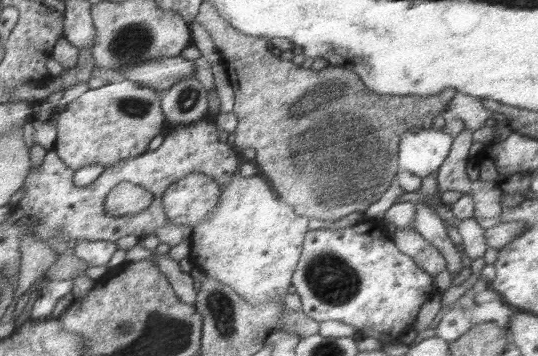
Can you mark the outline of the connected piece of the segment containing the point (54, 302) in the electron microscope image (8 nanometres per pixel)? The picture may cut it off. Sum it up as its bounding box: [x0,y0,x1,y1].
[30,280,72,322]

